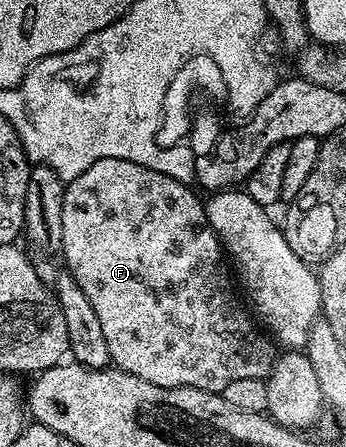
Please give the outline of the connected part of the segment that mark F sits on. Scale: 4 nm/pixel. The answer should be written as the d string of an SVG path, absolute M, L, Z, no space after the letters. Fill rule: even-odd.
M108 157L88 165L80 177L66 183L60 252L60 258L66 262L65 270L92 303L108 343L110 362L119 371L132 373L152 385L189 387L190 375L186 375L186 371L190 371L190 367L186 367L186 363L190 363L190 355L186 355L186 343L200 337L200 341L196 341L194 367L198 367L198 361L202 361L202 371L222 371L222 379L218 381L222 383L222 388L241 378L268 377L266 411L269 418L281 427L302 429L298 427L308 426L324 408L320 382L305 350L283 350L283 355L274 363L276 353L273 340L260 327L256 327L257 322L243 303L239 290L238 293L236 291L236 277L243 270L240 266L233 263L224 266L222 293L208 297L212 303L202 305L202 315L198 313L198 291L214 291L210 283L218 283L218 275L214 275L214 271L218 271L218 262L224 259L224 248L218 242L218 234L210 227L203 196L190 186L189 182L174 179L171 175L127 159Z

